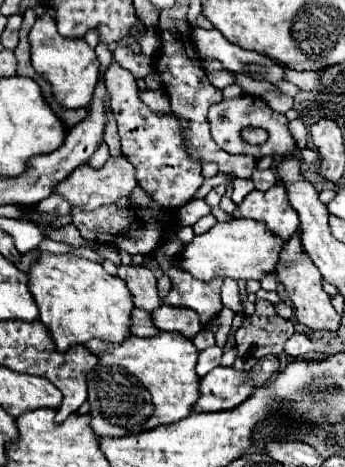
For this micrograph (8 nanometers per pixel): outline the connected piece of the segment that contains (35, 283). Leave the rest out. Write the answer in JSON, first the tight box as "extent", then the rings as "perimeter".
{"extent":[28,251,134,351],"perimeter":[[[42,251],[40,259],[32,263],[28,287],[40,309],[40,321],[50,329],[58,351],[68,351],[72,345],[80,345],[90,339],[102,339],[106,343],[120,343],[132,335],[130,333],[130,325],[132,325],[130,321],[132,321],[132,309],[134,309],[132,293],[128,293],[128,287],[124,285],[120,277],[106,273],[102,265],[96,261],[80,259],[74,255],[52,255],[52,253]]]}

